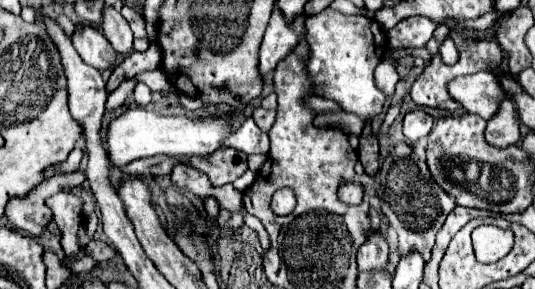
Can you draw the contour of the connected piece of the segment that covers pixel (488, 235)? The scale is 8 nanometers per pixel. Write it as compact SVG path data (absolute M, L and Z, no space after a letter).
M482 224L471 234L474 253L478 262L491 264L502 259L514 245L514 234L492 224Z

